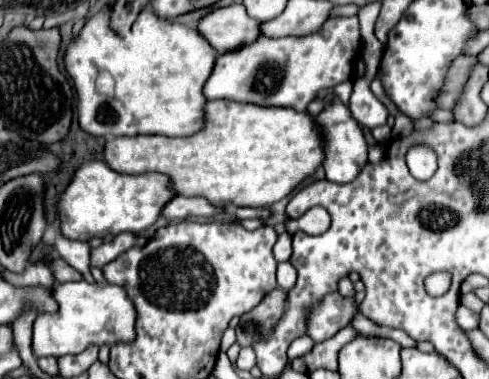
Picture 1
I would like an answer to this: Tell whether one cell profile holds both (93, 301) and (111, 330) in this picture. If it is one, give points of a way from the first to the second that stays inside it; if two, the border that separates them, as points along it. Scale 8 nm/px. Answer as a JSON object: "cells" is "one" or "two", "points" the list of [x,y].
{"cells":"one","points":[[109,311]]}

